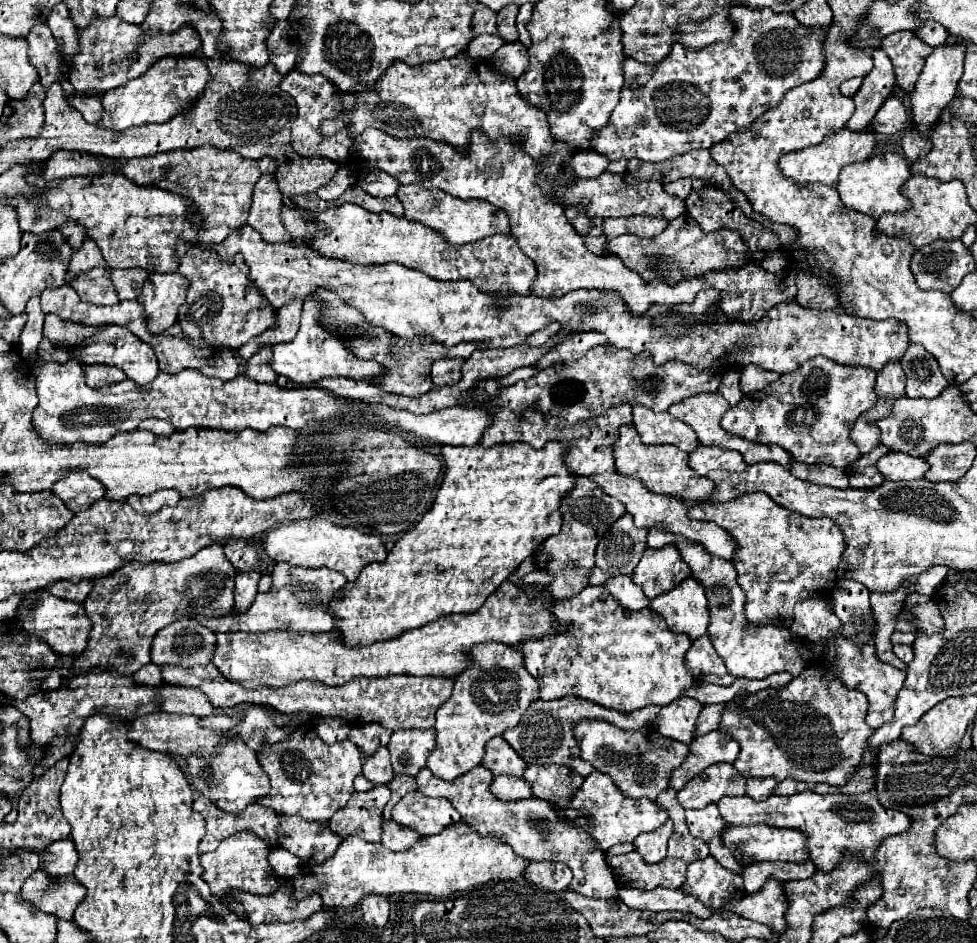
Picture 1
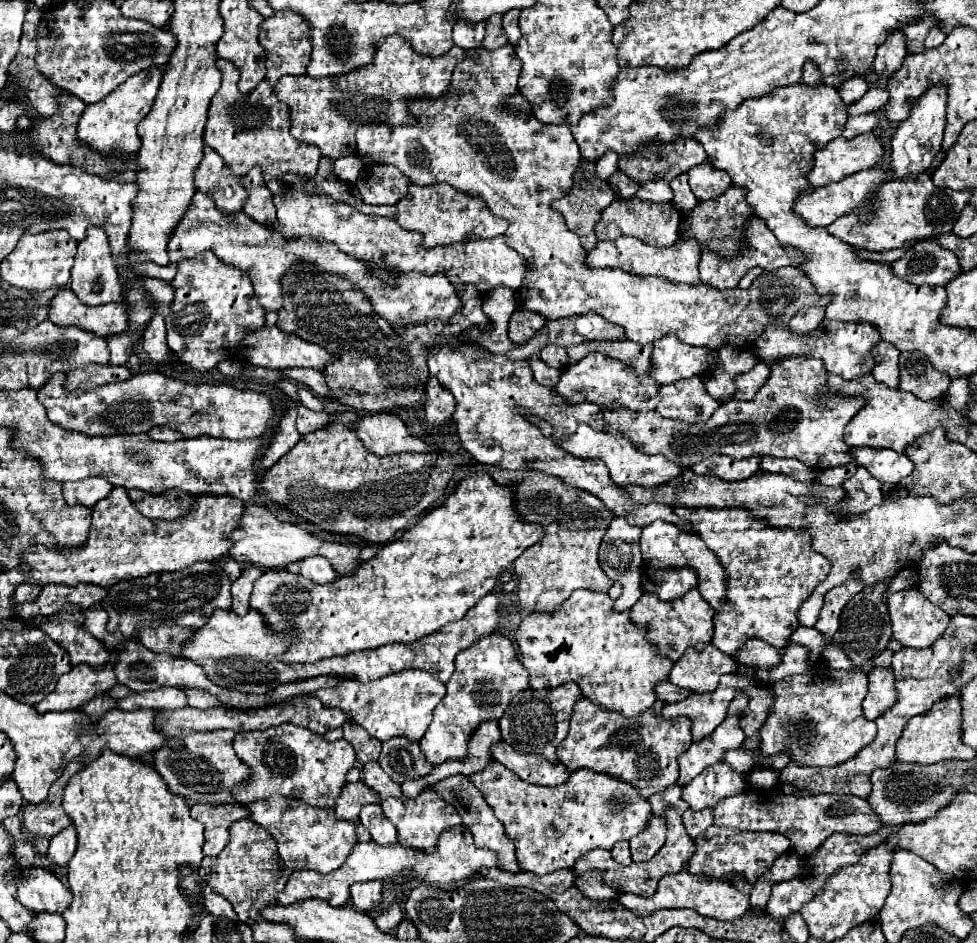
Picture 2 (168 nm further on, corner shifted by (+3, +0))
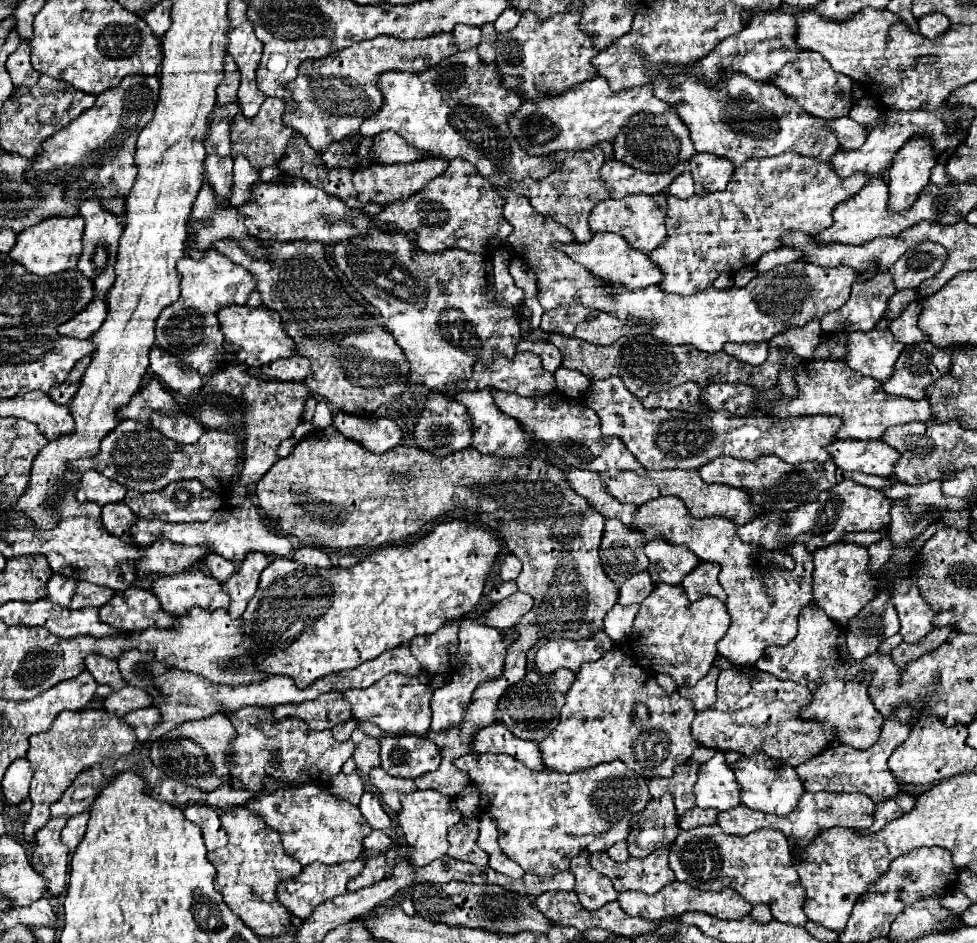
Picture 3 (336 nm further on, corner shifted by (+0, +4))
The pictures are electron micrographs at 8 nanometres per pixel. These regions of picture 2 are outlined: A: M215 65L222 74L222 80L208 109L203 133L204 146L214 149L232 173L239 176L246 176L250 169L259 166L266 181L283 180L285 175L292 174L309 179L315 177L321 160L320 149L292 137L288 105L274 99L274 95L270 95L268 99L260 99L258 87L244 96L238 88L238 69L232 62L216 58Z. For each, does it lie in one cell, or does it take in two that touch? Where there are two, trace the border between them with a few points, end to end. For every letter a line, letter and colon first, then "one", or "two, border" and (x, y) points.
A: one

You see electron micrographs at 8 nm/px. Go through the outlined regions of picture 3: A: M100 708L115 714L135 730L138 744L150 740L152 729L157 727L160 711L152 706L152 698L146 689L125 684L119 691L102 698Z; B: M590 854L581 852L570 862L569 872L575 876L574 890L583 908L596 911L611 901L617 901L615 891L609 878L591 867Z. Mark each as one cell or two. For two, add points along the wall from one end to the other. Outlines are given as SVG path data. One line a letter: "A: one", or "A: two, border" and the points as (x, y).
A: two, border (151, 706), (131, 710), (121, 717)
B: one

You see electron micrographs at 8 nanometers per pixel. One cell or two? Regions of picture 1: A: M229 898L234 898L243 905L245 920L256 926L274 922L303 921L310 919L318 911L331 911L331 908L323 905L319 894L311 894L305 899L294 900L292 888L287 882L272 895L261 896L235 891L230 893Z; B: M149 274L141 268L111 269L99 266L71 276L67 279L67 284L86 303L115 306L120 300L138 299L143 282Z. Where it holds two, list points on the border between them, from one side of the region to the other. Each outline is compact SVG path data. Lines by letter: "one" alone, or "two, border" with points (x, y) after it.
A: one
B: two, border (108, 268), (110, 280), (119, 300)

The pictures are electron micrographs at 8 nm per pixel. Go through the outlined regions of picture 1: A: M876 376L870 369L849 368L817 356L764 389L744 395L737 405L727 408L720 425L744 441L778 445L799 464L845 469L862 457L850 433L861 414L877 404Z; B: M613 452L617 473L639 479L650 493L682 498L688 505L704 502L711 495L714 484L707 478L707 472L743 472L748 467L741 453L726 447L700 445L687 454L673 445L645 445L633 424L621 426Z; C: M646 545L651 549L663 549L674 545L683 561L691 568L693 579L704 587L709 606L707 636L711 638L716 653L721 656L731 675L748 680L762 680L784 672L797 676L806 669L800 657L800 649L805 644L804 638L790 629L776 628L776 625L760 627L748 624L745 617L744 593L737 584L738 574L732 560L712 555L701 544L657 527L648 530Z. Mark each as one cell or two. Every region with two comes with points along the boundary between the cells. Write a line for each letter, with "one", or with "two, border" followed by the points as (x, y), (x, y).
A: one
B: two, border (689, 454), (687, 463), (698, 474), (706, 476)
C: one

